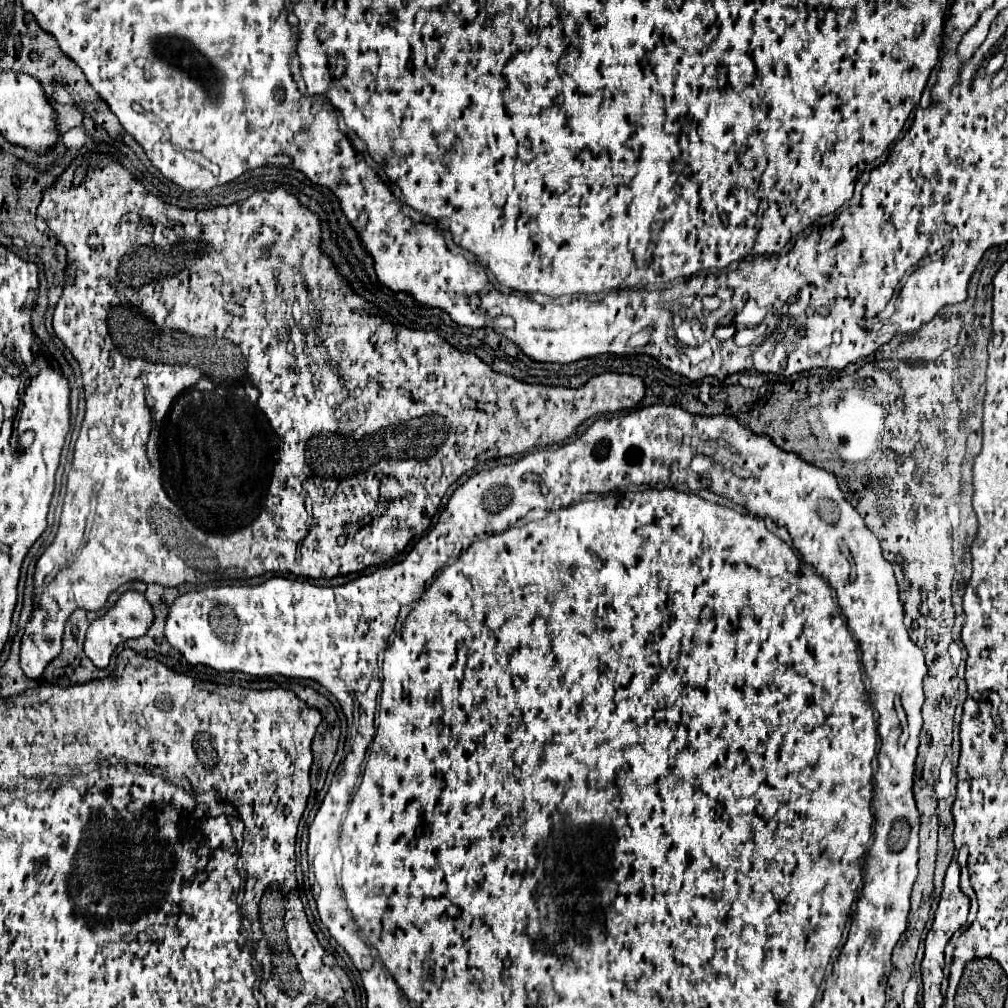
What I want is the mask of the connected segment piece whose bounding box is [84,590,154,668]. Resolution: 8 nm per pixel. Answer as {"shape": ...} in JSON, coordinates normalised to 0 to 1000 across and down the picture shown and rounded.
{"shape":[[[127,585],[119,591],[115,601],[111,601],[101,613],[97,613],[89,619],[87,629],[85,629],[85,637],[83,637],[83,647],[95,663],[105,663],[107,657],[109,657],[111,647],[115,645],[115,641],[119,637],[129,635],[129,633],[143,631],[147,627],[147,623],[151,621],[151,617],[153,617],[153,605],[151,605],[149,597],[145,595],[145,591],[141,587]]]}

